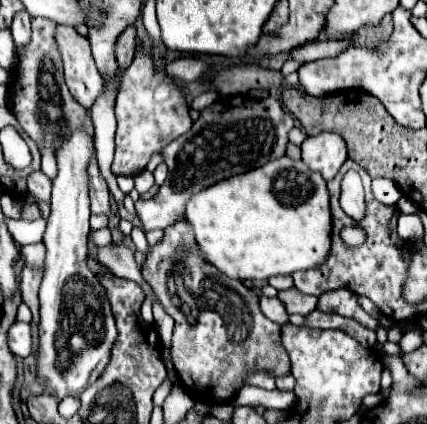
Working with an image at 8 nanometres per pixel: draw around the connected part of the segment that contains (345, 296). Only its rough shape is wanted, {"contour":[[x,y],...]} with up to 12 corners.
{"contour":[[347,289],[321,295],[319,309],[355,317],[377,329],[373,317],[357,303],[357,295]]}

